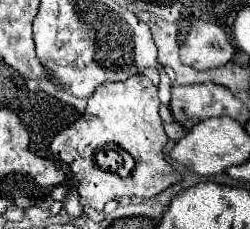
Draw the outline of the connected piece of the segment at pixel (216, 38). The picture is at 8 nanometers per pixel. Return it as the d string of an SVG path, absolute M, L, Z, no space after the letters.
M195 22L181 46L181 60L189 60L189 66L197 68L197 70L209 70L209 68L219 68L219 66L225 66L231 58L233 58L233 46L227 38L227 34L217 26L217 24L211 24L211 22Z

